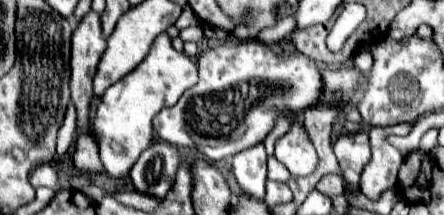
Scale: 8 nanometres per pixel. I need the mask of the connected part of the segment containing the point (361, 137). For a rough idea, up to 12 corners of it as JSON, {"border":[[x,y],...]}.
{"border":[[367,130],[335,142],[345,184],[359,190],[361,170],[371,158]]}

